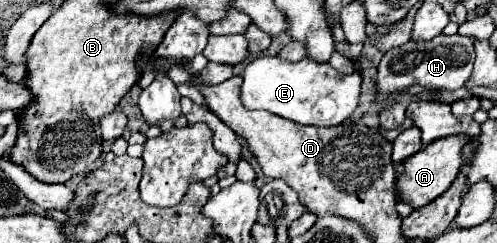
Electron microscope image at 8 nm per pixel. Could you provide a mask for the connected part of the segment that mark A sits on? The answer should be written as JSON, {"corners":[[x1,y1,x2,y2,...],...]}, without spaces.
{"corners":[[468,136,442,138,442,140,436,140,436,142,428,144,426,148,416,152,408,160,404,160,402,162,404,172,400,172,398,178,396,178,396,196,398,196,398,200,402,200,402,202,406,202,414,208,420,208,420,206,432,202,444,190,448,190,450,184,454,182,454,176,458,174,458,170,466,164,460,158,460,150,468,140,470,140]]}

